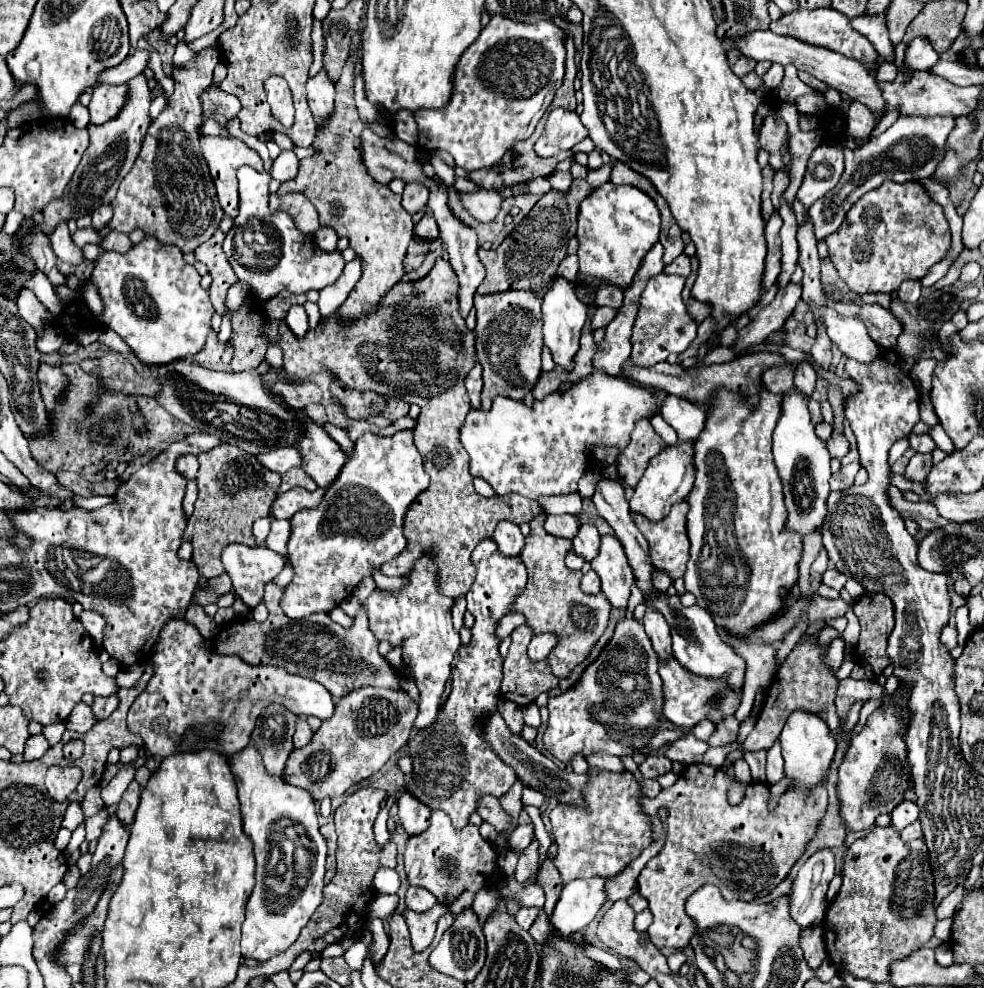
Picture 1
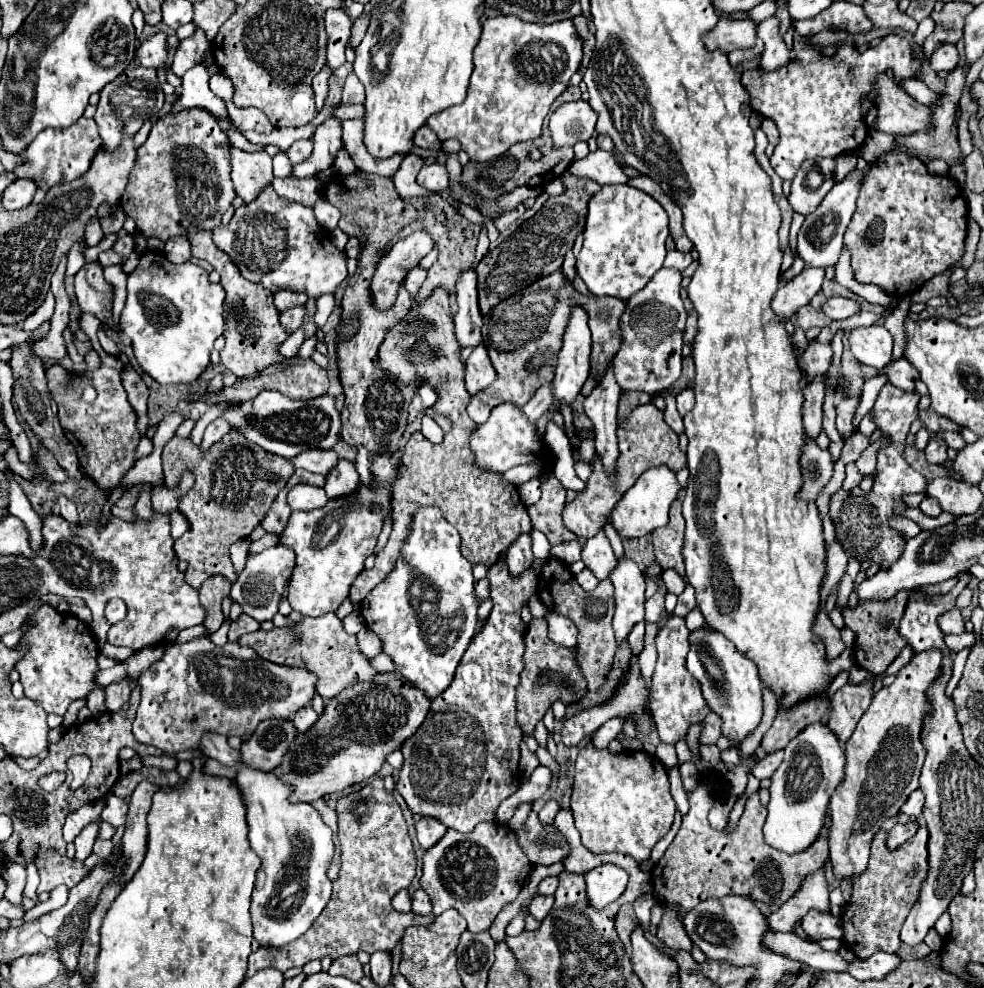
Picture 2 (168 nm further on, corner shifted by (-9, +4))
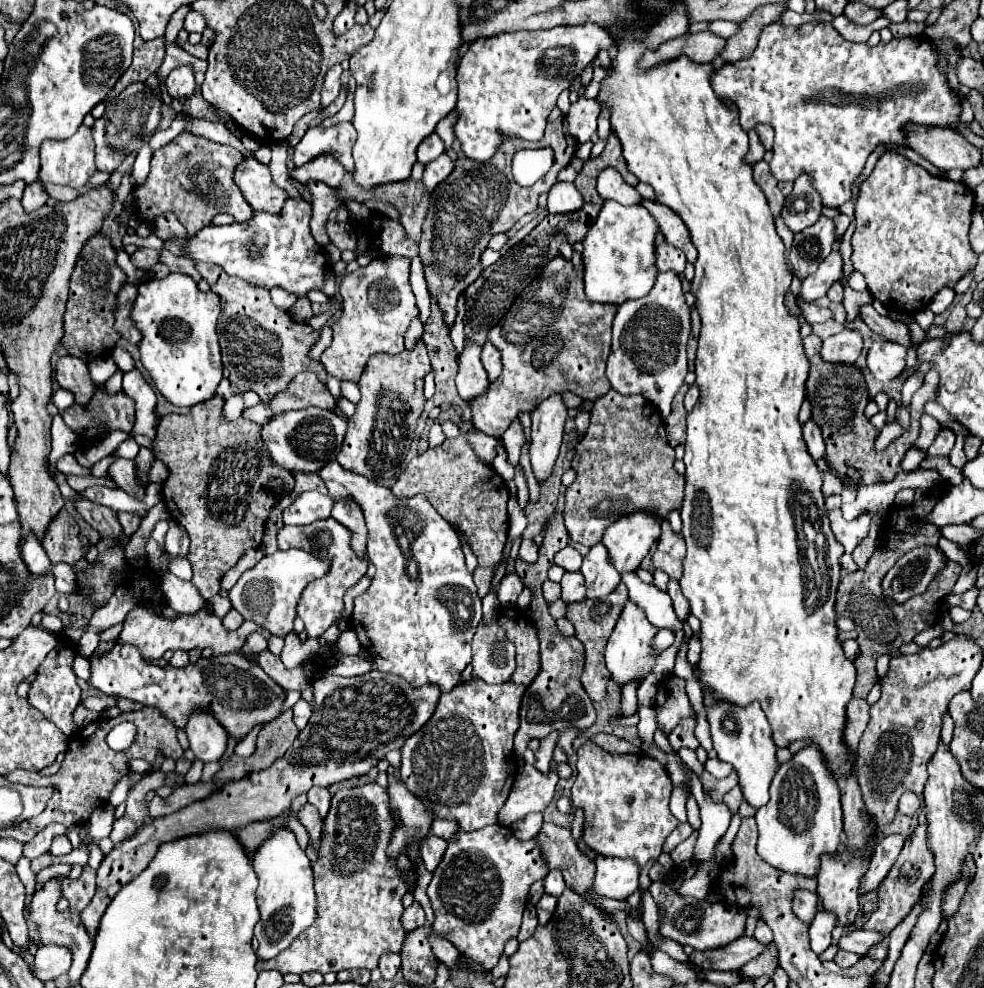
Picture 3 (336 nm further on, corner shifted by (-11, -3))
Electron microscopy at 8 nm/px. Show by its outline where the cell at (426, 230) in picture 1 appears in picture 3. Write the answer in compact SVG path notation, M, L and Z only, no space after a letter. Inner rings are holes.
M382 255L366 267L348 273L340 283L344 301L342 315L332 325L332 343L320 355L320 363L338 381L358 383L368 359L378 353L396 355L404 351L404 333L418 315L416 297L408 283L410 259L396 255Z

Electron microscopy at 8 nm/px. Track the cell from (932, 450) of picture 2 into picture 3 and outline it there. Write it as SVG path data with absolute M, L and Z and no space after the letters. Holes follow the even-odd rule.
M940 429L938 431L938 435L936 435L936 439L934 439L934 443L930 445L930 449L928 449L928 455L930 457L934 457L934 455L948 455L950 453L950 449L954 447L954 433L950 431L950 429Z

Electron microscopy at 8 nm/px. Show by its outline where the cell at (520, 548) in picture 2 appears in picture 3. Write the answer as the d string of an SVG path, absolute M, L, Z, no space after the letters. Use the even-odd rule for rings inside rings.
M506 575L502 581L500 581L500 589L498 589L498 601L502 607L510 607L510 605L516 605L516 599L518 595L522 593L524 585L520 581L518 575Z

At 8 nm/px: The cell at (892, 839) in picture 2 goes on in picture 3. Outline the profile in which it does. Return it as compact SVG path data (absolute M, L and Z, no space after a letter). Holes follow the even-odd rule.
M886 835L882 841L878 841L868 865L868 873L864 875L864 881L860 881L860 897L874 891L880 885L880 881L888 875L896 857L900 855L902 845L904 845L902 835Z

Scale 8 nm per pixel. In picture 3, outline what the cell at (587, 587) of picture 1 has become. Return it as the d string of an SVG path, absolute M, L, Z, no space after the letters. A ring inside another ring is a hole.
M580 571L578 573L564 573L564 577L560 579L560 587L562 587L562 601L564 603L584 601L586 585L584 585L584 577Z

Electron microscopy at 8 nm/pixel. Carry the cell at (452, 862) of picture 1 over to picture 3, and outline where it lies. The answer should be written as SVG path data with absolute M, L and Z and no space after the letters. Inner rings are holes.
M488 825L478 831L458 831L458 839L452 841L444 853L442 863L432 875L428 885L428 897L434 909L434 931L446 937L464 957L482 965L484 971L492 971L504 951L504 943L518 935L522 913L528 901L530 885L548 875L548 865L540 857L540 845L536 839L520 841L514 837L510 827Z

